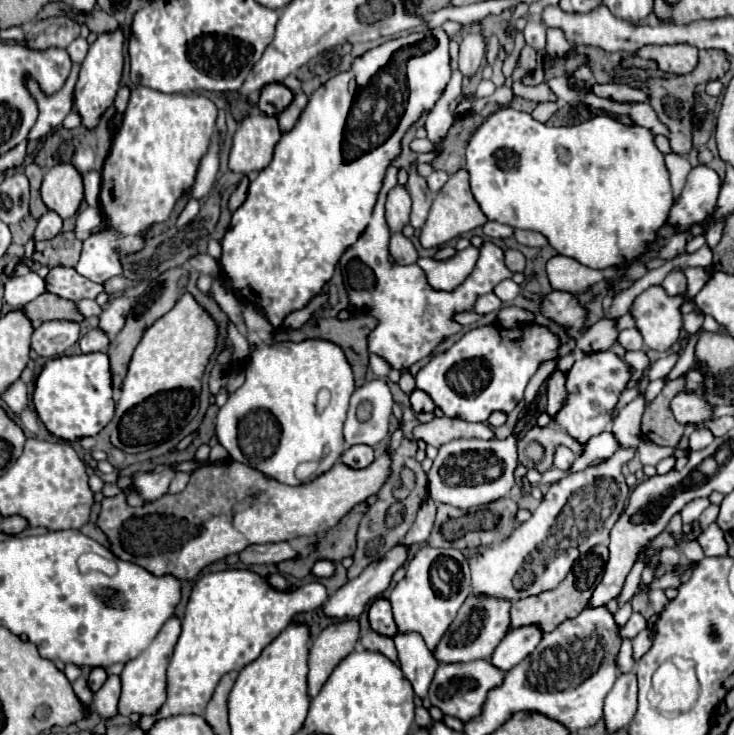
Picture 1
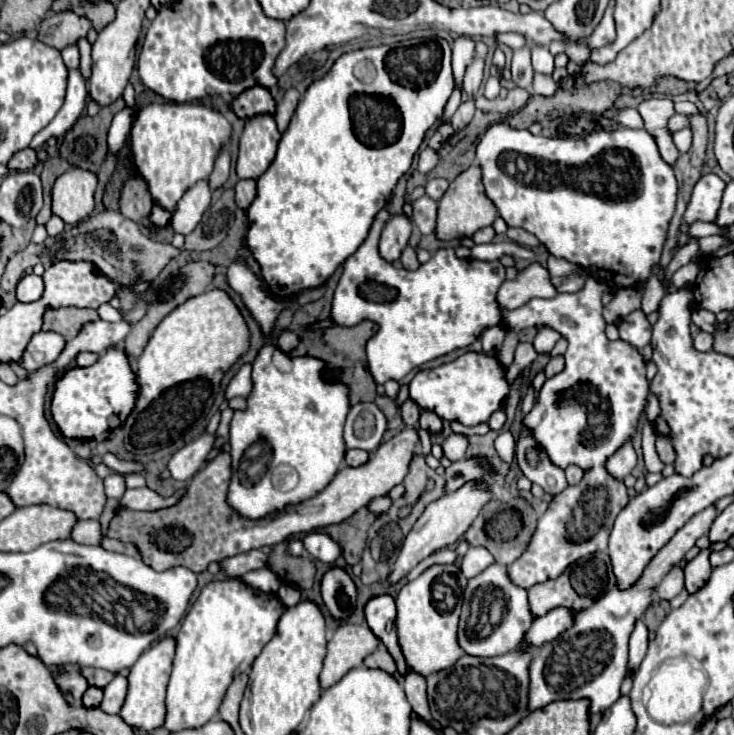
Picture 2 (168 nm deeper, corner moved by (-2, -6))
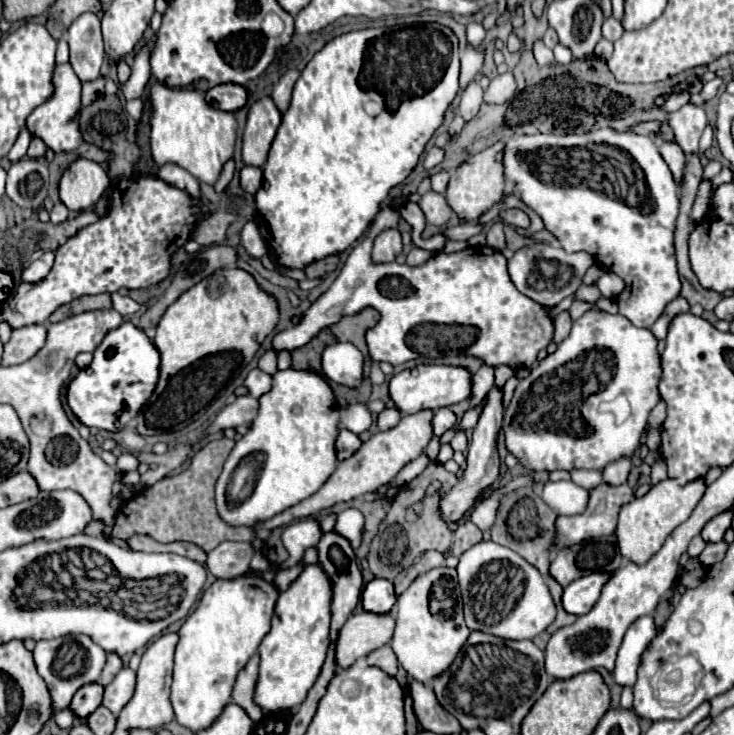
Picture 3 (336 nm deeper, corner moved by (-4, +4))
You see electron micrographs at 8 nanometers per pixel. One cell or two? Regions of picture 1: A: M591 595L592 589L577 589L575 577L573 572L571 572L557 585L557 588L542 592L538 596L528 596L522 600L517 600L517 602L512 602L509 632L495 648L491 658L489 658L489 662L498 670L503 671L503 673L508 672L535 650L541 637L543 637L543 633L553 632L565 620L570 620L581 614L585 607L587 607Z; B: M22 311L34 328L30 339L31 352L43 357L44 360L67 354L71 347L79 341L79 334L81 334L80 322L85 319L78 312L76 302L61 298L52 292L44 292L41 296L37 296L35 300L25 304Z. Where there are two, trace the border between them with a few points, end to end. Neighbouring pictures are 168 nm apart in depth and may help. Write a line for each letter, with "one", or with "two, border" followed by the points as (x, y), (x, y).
A: two, border (510, 629), (521, 625), (535, 624), (544, 632)
B: two, border (79, 322), (71, 319), (51, 319), (41, 323), (34, 329)

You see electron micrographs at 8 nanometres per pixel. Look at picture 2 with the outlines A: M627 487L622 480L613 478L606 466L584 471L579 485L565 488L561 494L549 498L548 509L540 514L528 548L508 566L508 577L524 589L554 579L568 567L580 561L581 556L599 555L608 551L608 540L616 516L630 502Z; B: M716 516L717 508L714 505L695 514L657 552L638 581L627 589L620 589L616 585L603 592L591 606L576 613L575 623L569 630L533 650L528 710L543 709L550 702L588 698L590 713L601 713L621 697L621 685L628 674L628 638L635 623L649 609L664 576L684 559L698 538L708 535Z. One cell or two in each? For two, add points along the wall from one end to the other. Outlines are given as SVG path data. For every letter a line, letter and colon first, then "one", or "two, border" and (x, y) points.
A: one
B: one

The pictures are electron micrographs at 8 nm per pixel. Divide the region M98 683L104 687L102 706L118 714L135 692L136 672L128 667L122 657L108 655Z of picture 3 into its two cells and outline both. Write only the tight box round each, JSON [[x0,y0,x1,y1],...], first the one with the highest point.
[[98,655,124,687],[102,663,136,714]]

